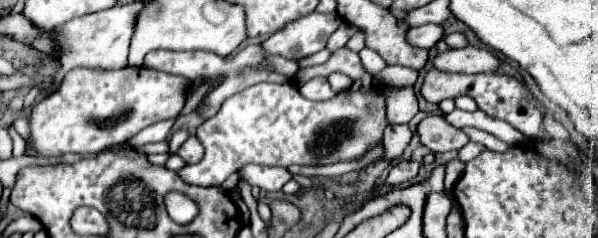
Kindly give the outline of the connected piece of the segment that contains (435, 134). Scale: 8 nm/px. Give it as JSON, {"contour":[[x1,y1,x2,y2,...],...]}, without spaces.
{"contour":[[430,115,424,121,420,121,418,135,420,135,422,145,432,149,434,153,452,151,452,149,458,151,470,141,464,131,460,131,456,127,450,127,446,123,446,119,438,117,438,115]]}

